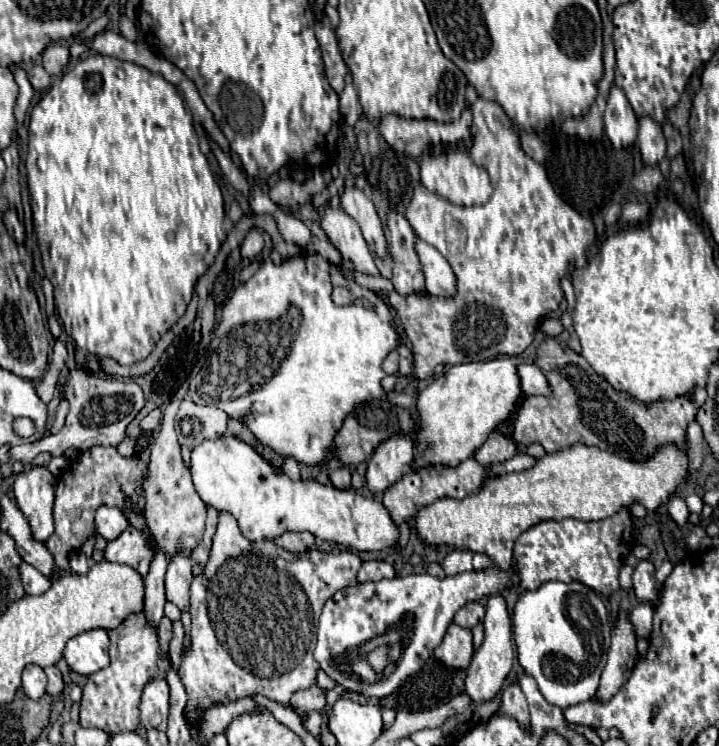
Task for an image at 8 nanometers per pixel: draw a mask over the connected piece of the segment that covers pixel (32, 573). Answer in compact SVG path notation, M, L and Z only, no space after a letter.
M26 562L20 564L20 578L26 594L44 594L52 586L52 582L46 576L42 576L36 568L32 568Z

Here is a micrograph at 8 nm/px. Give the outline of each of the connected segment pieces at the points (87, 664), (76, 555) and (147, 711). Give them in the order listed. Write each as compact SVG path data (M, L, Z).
M90 630L68 640L64 648L64 660L70 670L90 676L110 664L106 630Z
M72 552L70 556L70 570L76 574L86 574L90 570L90 560L84 556L84 552Z
M152 680L142 694L140 704L140 722L146 730L168 728L168 708L170 708L170 692L166 680Z

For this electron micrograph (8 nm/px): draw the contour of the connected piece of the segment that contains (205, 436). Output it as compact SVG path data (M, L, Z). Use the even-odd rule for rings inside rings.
M182 400L180 410L176 414L178 442L180 442L180 446L192 450L202 440L216 440L216 438L224 436L226 424L228 424L228 414L222 412L220 408L214 408L214 406L198 406L192 400ZM182 418L192 418L194 420L194 436L192 438L186 438L180 432L180 420Z

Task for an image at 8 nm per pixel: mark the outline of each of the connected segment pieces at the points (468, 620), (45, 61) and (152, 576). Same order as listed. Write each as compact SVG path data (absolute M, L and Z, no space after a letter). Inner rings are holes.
M468 602L464 604L464 608L460 608L454 616L454 622L462 628L468 628L472 630L480 620L484 618L484 606L478 604L478 602Z
M52 42L42 52L42 66L50 76L58 76L62 68L68 64L68 60L70 60L70 52L64 42Z
M156 546L156 556L152 556L152 564L148 574L144 576L144 610L148 616L148 622L152 626L160 624L160 618L164 616L164 604L166 604L166 594L164 594L164 574L166 574L168 560L164 552Z

